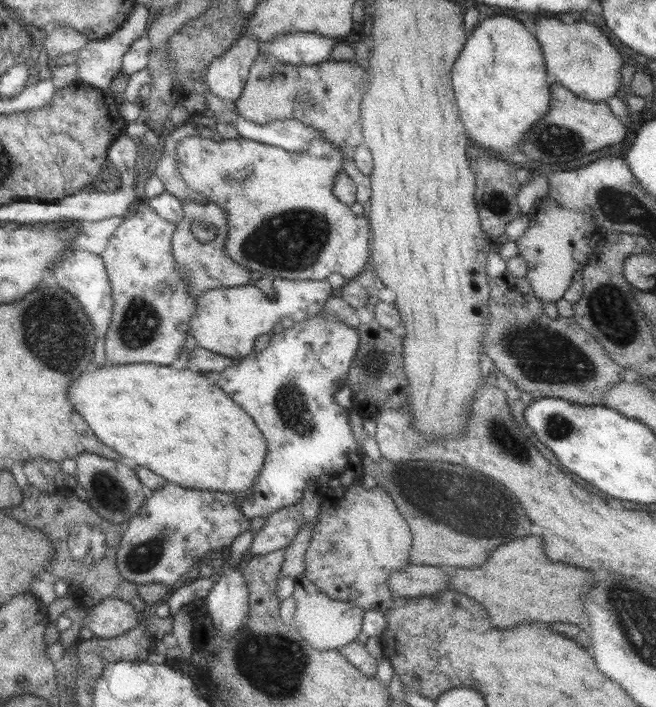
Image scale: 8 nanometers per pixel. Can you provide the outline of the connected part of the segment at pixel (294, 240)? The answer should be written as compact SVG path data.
M191 136L182 138L175 147L175 159L179 176L184 180L186 186L200 192L208 198L209 203L215 203L221 210L226 212L227 236L223 245L224 253L233 261L247 270L257 271L261 274L272 276L273 278L311 279L323 280L327 276L336 272L345 278L346 281L356 278L363 270L363 266L370 257L370 224L366 216L354 214L349 206L339 202L332 193L332 184L335 174L342 171L342 158L345 156L341 147L328 142L322 136L312 138L308 142L308 147L300 152L282 152L275 148L269 148L262 142L255 142L246 138L237 137L234 139L222 139L215 142L207 137Z

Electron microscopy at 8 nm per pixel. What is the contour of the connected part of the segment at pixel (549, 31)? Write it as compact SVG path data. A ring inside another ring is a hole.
M541 18L535 22L535 28L535 38L543 51L550 82L562 84L579 98L588 101L605 101L615 94L621 94L621 56L597 26L589 22L566 24L551 18Z

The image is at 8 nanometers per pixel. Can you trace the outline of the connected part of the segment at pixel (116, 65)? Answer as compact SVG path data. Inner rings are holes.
M135 3L132 6L131 12L111 34L107 34L97 40L88 40L81 50L75 52L75 64L78 66L78 78L76 82L81 82L94 89L108 92L108 84L121 70L121 59L123 54L127 52L129 45L145 32L145 28L148 27L153 18L152 16L153 13L147 5Z

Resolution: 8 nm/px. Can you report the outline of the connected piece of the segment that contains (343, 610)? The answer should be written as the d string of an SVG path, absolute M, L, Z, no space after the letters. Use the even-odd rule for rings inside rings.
M303 574L294 577L294 589L290 594L295 603L292 624L298 634L315 650L338 649L357 640L357 634L362 632L362 618L364 610L354 606L351 602L329 598Z

